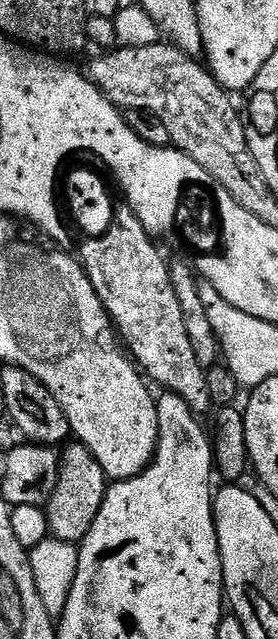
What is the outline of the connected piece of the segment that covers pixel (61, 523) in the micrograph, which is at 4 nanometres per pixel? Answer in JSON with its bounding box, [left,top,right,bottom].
[44,443,108,545]

